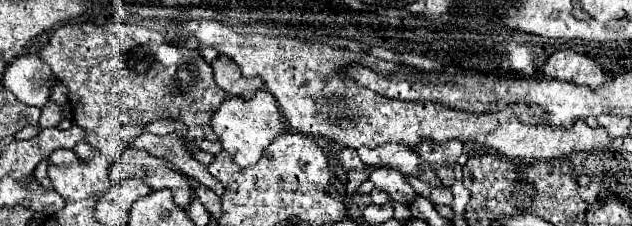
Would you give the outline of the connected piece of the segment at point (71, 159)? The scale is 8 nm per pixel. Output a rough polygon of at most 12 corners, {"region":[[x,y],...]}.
{"region":[[59,149],[51,155],[57,165],[75,165],[83,159],[69,149]]}

